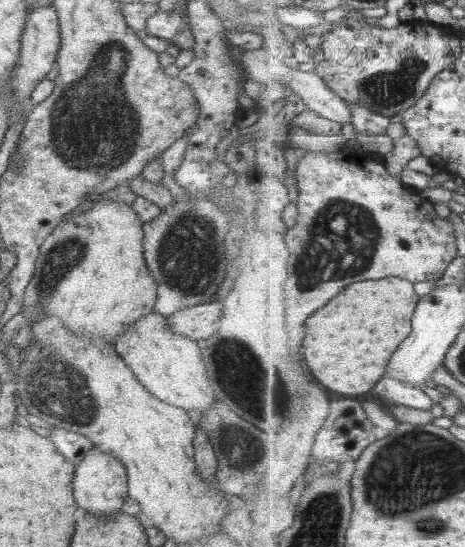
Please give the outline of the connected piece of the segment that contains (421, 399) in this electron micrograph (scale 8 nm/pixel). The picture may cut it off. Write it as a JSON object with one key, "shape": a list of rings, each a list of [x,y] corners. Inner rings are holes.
{"shape":[[[385,376],[373,388],[373,392],[389,402],[394,402],[395,405],[400,404],[403,407],[437,412],[437,403],[433,402],[423,390],[396,378]]]}

